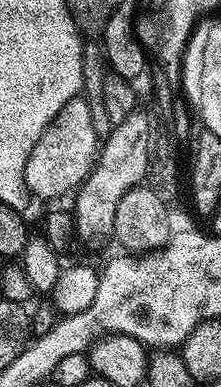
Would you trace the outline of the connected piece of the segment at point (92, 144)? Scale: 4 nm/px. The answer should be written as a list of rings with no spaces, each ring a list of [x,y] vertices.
[[[76,98],[65,102],[57,118],[53,118],[41,138],[37,138],[37,146],[33,146],[29,162],[25,162],[27,191],[43,202],[55,200],[66,192],[74,193],[95,167],[100,144],[101,137],[93,130],[93,114],[89,114],[87,101]]]

